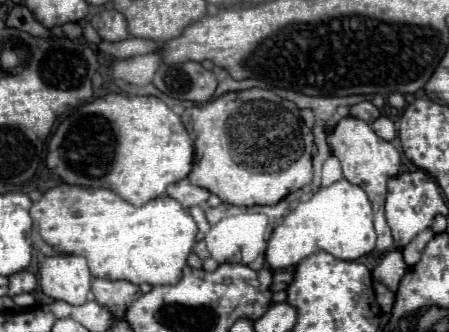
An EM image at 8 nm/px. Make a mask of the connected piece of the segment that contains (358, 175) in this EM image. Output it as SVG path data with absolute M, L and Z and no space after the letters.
M352 116L342 118L338 126L334 128L334 134L328 136L328 144L332 154L340 160L342 172L346 180L352 180L352 184L360 184L366 192L368 198L372 200L374 208L374 228L376 231L376 248L374 252L386 252L392 248L392 236L388 230L388 224L384 220L384 198L386 198L386 182L390 178L396 178L400 174L402 162L400 162L400 152L386 140L378 138L372 126L364 120L356 120Z

